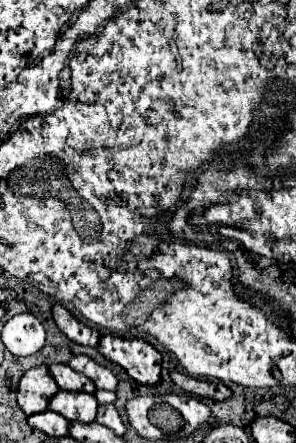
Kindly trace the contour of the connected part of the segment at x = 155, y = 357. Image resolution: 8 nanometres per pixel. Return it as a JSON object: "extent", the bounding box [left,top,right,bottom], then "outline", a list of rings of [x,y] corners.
{"extent":[97,335,161,385],"outline":[[[103,335],[97,347],[109,361],[121,365],[137,383],[157,385],[161,381],[161,353],[143,339],[121,339]]]}

